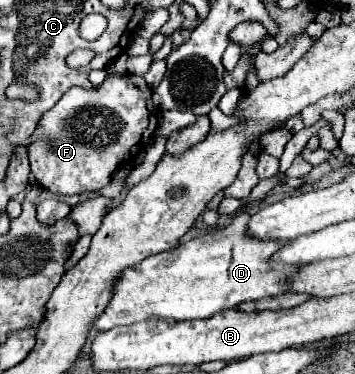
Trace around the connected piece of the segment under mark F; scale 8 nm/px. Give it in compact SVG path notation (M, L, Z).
M108 74L106 80L94 90L80 86L70 88L48 112L38 120L38 128L32 134L28 148L30 168L36 182L54 194L82 194L104 188L116 168L132 158L132 148L138 144L138 152L148 146L150 138L158 128L158 110L152 104L152 88L136 74Z

